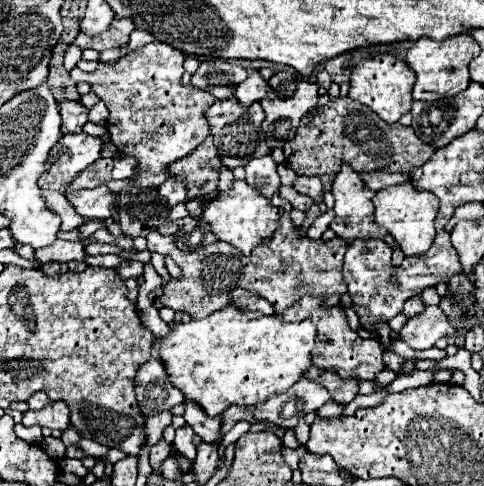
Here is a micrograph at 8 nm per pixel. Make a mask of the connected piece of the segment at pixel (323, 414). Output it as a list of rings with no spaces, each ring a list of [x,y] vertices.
[[[329,400],[326,402],[319,410],[317,410],[317,414],[321,418],[336,418],[336,416],[339,416],[344,407],[333,400]]]

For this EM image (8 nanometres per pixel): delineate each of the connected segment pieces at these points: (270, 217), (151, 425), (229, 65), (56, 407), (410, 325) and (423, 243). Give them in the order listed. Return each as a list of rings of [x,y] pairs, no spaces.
[[[234,180],[228,190],[218,192],[212,200],[200,200],[200,206],[204,208],[202,218],[212,226],[212,232],[218,236],[218,240],[230,242],[246,256],[252,254],[252,248],[260,244],[264,238],[270,238],[276,230],[276,218],[280,218],[280,208],[270,204],[268,198],[260,196],[260,192],[252,186],[248,186],[246,180]]]
[[[164,410],[164,414],[156,414],[154,418],[146,418],[144,420],[144,434],[146,434],[146,444],[144,450],[140,450],[138,460],[140,462],[148,462],[148,452],[150,448],[162,438],[162,430],[172,422],[172,414],[168,410]]]
[[[212,58],[200,64],[192,76],[192,86],[208,90],[218,100],[228,100],[234,96],[236,86],[248,76],[248,72],[238,64],[238,60]]]
[[[50,402],[42,410],[28,410],[22,420],[24,426],[48,426],[48,428],[58,428],[64,430],[70,426],[70,410],[66,402]]]
[[[426,306],[424,312],[408,318],[408,322],[398,332],[398,338],[414,350],[432,348],[438,338],[454,335],[455,328],[448,324],[446,314],[438,306]]]
[[[406,182],[400,186],[388,186],[376,192],[374,218],[382,228],[386,228],[394,236],[394,240],[400,244],[406,256],[418,256],[418,254],[424,254],[434,242],[434,236],[436,236],[434,220],[438,214],[438,204],[440,202],[432,192],[416,190],[410,182]]]

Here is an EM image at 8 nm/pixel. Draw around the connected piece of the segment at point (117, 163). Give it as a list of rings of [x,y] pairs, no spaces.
[[[114,156],[114,170],[112,170],[112,178],[114,180],[120,180],[120,178],[130,178],[134,174],[134,158],[128,158],[128,156]]]

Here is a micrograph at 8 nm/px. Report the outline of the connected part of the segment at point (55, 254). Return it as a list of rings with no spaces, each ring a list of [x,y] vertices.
[[[56,240],[54,246],[48,246],[44,250],[36,250],[36,260],[46,262],[70,262],[70,260],[84,260],[86,252],[82,242],[66,242],[66,240]]]

